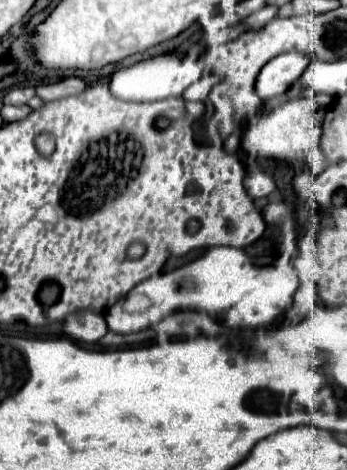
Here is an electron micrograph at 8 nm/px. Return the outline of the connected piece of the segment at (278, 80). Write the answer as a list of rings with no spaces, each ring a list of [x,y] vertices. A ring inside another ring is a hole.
[[[284,53],[268,61],[256,77],[254,91],[256,95],[266,101],[276,95],[282,95],[308,67],[310,57],[300,53]]]

